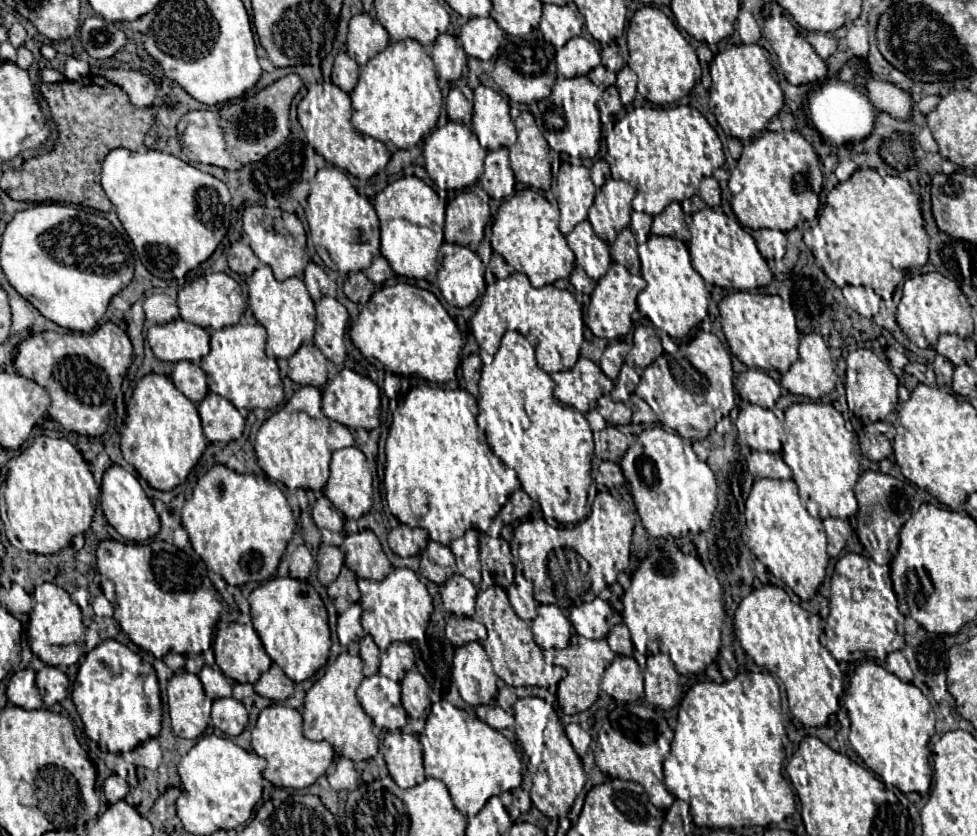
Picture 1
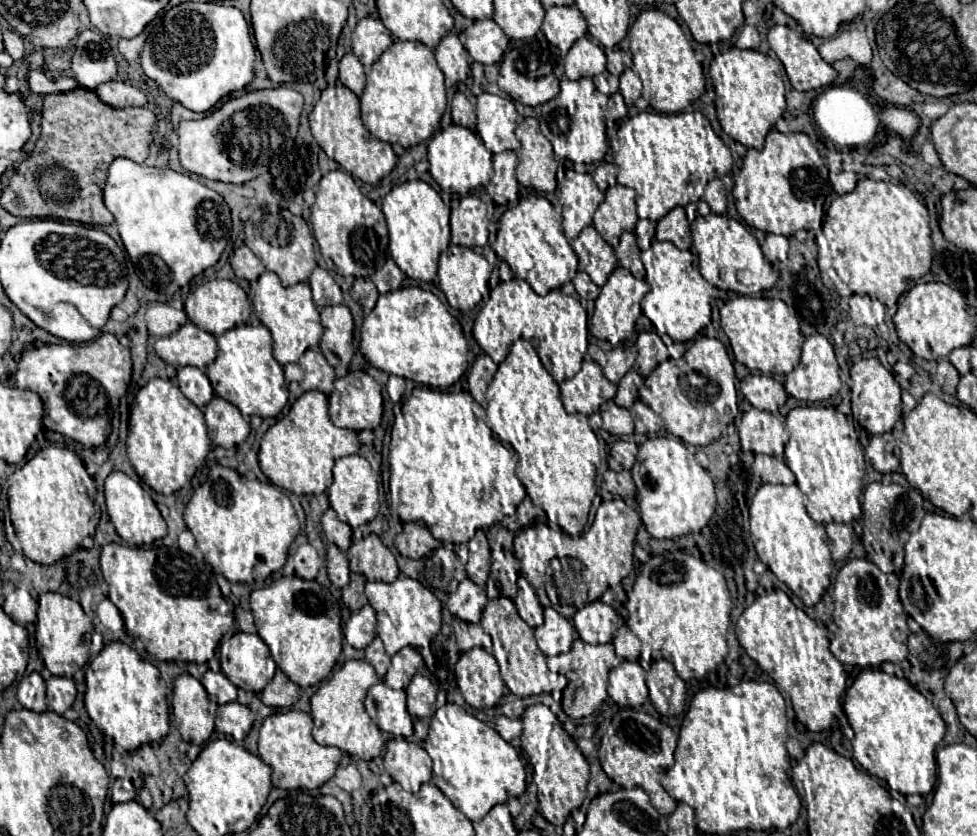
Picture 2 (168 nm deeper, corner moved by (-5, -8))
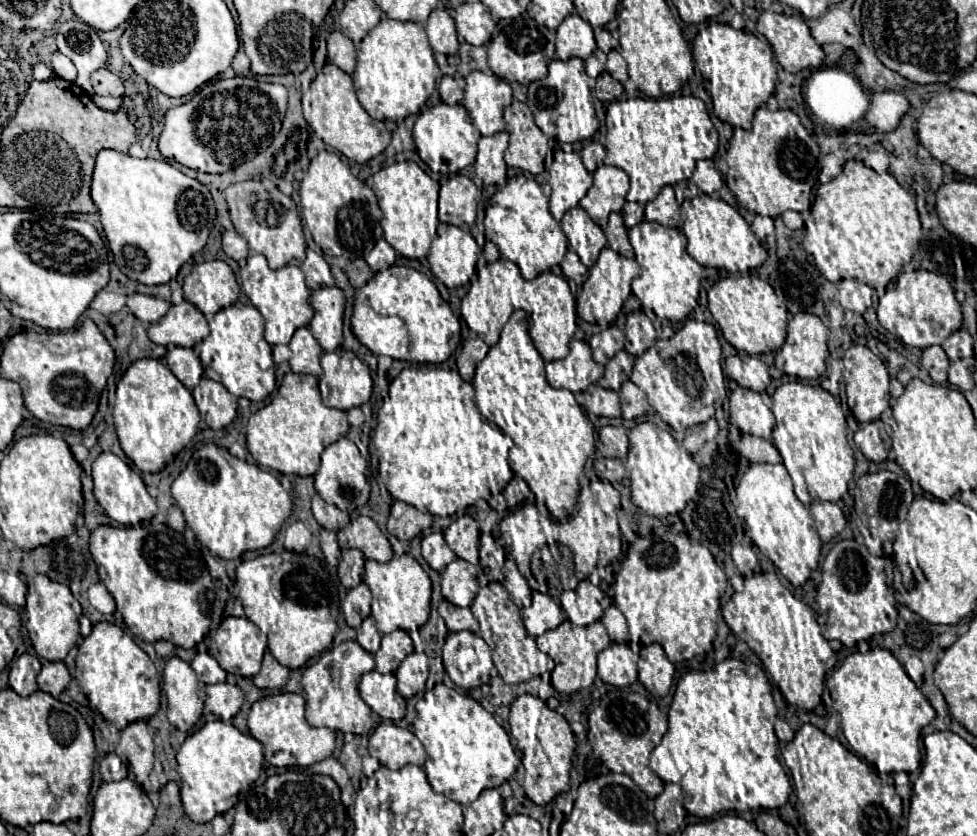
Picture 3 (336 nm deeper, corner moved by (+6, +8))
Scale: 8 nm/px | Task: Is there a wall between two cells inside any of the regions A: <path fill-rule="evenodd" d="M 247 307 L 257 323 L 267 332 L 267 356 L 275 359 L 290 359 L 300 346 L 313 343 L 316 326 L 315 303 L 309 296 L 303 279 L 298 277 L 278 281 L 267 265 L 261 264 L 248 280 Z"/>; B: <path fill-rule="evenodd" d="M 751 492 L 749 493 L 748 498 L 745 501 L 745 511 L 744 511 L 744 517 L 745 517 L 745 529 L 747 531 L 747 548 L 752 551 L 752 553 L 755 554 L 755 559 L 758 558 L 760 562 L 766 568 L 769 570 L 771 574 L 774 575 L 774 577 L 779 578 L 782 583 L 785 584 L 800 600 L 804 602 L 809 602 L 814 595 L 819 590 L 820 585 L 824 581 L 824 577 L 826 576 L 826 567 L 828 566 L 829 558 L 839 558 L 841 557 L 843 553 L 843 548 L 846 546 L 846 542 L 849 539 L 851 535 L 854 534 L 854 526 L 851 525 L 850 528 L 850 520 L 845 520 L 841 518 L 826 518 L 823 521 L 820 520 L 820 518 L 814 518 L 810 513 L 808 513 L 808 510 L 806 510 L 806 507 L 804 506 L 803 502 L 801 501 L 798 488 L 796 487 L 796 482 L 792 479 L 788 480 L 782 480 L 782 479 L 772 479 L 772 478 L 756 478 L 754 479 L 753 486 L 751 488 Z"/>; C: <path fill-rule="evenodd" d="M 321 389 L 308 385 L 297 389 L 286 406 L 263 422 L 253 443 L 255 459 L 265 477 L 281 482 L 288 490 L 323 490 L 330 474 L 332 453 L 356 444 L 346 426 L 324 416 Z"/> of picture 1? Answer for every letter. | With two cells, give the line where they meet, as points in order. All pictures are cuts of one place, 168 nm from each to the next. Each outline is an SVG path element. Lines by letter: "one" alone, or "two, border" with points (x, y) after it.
A: one
B: two, border (823, 521), (826, 551), (829, 557)
C: one

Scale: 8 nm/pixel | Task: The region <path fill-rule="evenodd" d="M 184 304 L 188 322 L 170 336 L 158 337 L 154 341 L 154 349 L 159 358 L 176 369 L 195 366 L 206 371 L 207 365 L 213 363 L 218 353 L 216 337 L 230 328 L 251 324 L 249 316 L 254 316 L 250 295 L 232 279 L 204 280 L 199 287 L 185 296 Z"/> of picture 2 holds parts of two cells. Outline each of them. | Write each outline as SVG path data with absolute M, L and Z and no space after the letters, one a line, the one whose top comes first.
M232 279L204 280L199 287L185 296L184 304L188 321L193 322L205 332L213 334L213 337L219 337L221 333L227 332L230 328L251 324L252 320L249 320L249 316L252 318L254 316L250 295Z
M188 321L170 336L158 337L154 349L159 358L175 366L195 366L206 371L218 353L216 337Z

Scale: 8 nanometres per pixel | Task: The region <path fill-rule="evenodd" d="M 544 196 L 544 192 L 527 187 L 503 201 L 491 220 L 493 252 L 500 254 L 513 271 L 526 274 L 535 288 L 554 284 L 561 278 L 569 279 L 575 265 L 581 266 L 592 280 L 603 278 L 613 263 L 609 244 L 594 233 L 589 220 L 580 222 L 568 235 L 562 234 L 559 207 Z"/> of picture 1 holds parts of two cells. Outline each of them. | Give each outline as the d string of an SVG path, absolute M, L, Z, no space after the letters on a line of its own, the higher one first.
M531 187L515 191L510 200L503 201L492 218L490 238L494 253L500 254L513 271L526 274L532 286L542 288L561 278L569 279L575 268L575 256L559 229L559 207L544 198L546 194Z
M589 220L580 222L565 237L568 247L574 252L575 265L581 266L592 280L603 278L613 260L609 244L594 233Z

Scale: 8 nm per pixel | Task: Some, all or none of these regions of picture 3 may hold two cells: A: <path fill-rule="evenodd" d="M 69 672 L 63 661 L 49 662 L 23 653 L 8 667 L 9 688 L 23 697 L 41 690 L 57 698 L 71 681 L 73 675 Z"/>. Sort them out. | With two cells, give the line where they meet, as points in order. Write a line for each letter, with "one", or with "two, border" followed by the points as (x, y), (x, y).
A: two, border (41, 659), (40, 668), (36, 676), (36, 683), (39, 689)

